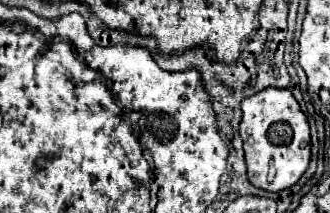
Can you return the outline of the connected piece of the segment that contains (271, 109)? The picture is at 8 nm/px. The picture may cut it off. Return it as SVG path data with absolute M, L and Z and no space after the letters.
M265 88L241 102L241 138L245 142L247 178L255 188L281 192L297 184L309 166L309 122L287 88Z

